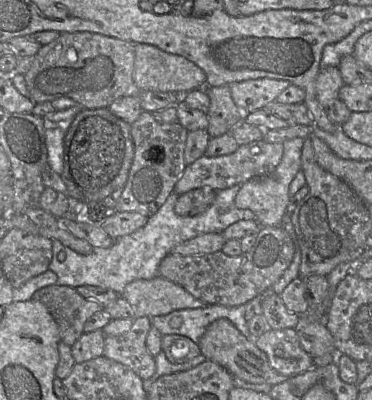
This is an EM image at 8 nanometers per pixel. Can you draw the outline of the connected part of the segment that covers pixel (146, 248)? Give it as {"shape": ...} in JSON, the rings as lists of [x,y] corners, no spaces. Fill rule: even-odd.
{"shape":[[[236,184],[216,192],[215,200],[204,212],[195,216],[180,216],[174,206],[178,195],[172,192],[158,211],[149,216],[146,224],[135,232],[114,240],[110,247],[95,247],[88,255],[82,255],[65,246],[58,239],[52,240],[52,260],[49,269],[57,275],[57,283],[73,288],[93,285],[115,291],[120,296],[132,281],[151,279],[159,275],[159,264],[176,245],[198,235],[223,232],[240,220],[255,220],[249,209],[235,205],[235,197],[241,185]]]}

